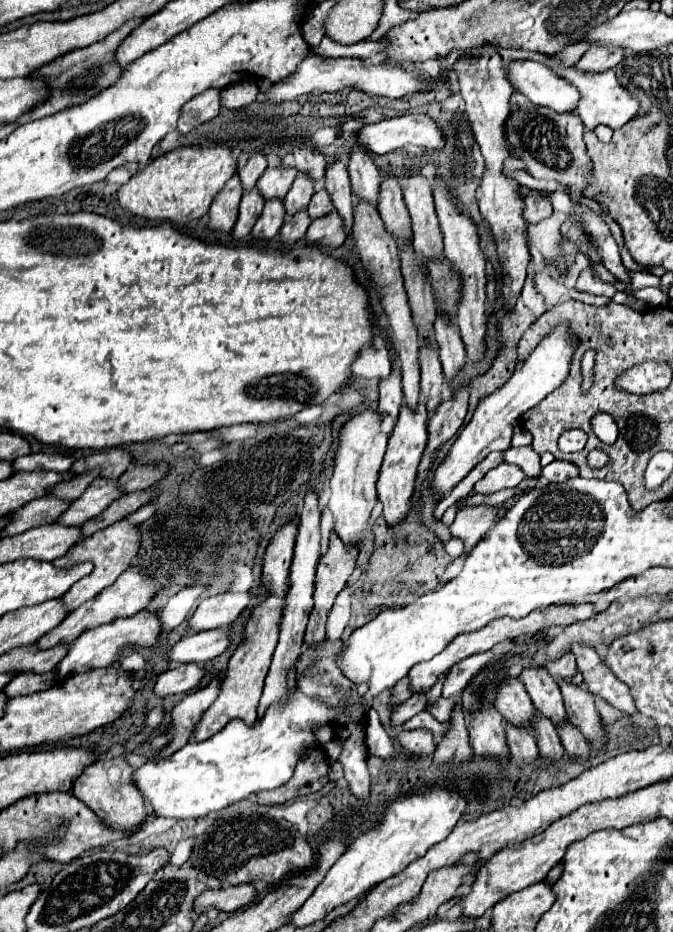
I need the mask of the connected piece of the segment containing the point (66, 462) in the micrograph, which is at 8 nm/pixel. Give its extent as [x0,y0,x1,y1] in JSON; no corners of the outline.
[14,453,72,473]

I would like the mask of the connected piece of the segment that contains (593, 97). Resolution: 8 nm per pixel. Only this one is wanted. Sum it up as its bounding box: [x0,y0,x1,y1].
[562,67,640,129]

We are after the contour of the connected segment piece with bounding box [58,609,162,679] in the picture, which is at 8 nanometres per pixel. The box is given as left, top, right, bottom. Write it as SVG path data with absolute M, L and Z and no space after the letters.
M142 609L132 617L116 619L112 623L88 629L70 645L68 655L58 663L58 675L60 675L60 679L64 679L64 677L74 675L74 673L84 673L86 669L110 667L112 663L116 663L120 659L120 653L128 647L152 647L152 645L156 645L160 631L162 631L160 619L150 609Z

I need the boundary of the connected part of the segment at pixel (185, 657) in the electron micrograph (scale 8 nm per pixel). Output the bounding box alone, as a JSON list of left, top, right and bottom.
[168,629,230,663]

